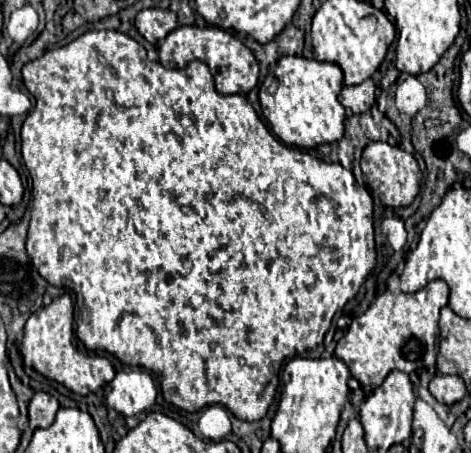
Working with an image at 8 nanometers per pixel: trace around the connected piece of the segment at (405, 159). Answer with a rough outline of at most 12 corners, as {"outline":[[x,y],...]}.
{"outline":[[387,142],[363,150],[361,170],[385,206],[409,206],[419,164]]}

